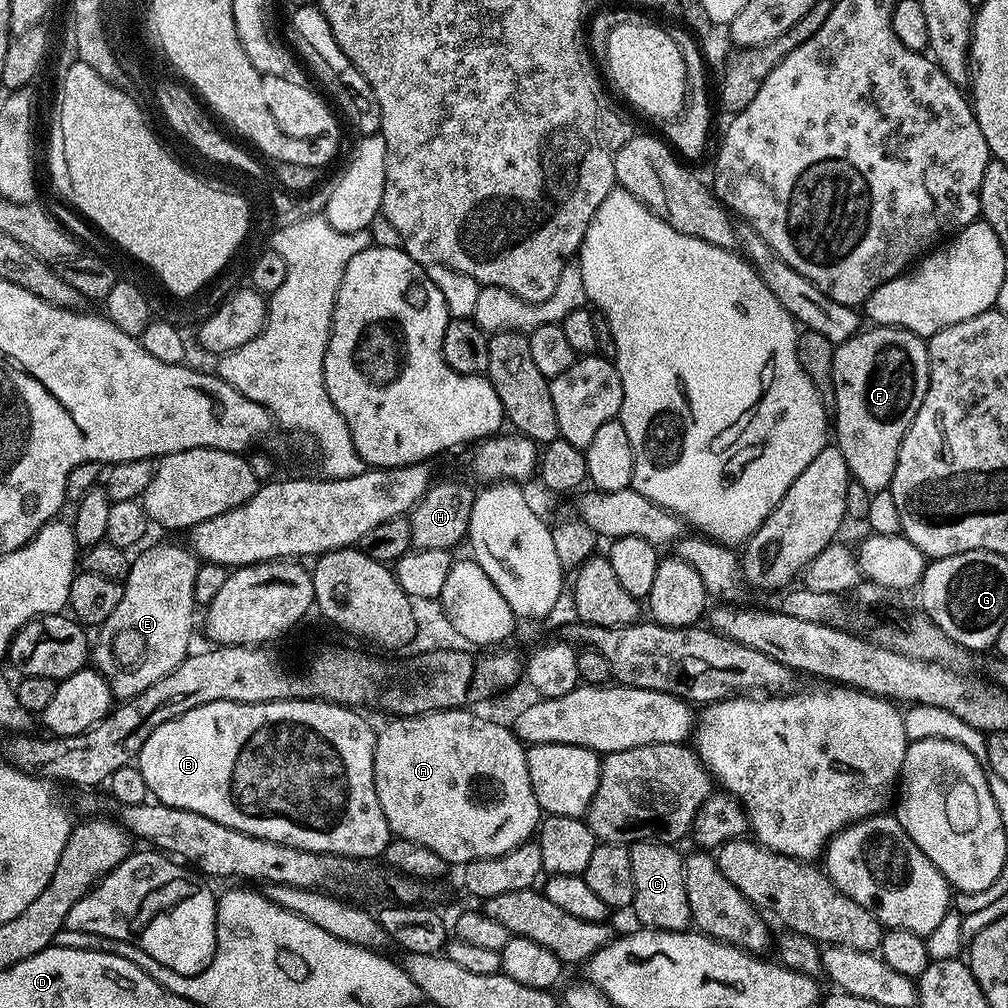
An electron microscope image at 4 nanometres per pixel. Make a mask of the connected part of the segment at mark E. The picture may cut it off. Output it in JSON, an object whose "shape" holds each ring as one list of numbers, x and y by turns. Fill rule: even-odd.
{"shape":[[156,544,153,548,146,549,140,557,136,556,131,561,124,584,122,602,118,602,114,614,110,614,110,618,99,625,100,637,97,640,95,637,94,640,94,667,106,678,117,701,123,702,142,694,146,686,154,686,158,678,170,674,189,655,192,623,195,622,198,611,194,594,195,576,202,564,191,548,180,544]]}

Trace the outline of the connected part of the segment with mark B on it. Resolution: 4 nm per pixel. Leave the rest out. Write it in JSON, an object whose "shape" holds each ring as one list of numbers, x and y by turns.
{"shape":[[275,700,265,704,210,702,206,706,186,710,186,714,170,722,162,722,162,726,158,726,158,730,154,730,150,738,146,738,146,746,142,746,138,757,138,767,142,778,146,778,149,793,166,806,194,810,194,814,214,818,214,822,222,822,222,826,230,826,234,830,263,840,289,844,292,848,301,848,307,852,329,852,335,856,351,856,362,861,372,858,368,856,380,858,388,845,390,829,382,814,382,806,378,802,374,786,374,750,377,733,374,728,372,732,371,726,360,715,359,711,343,704,329,704,326,700]]}

